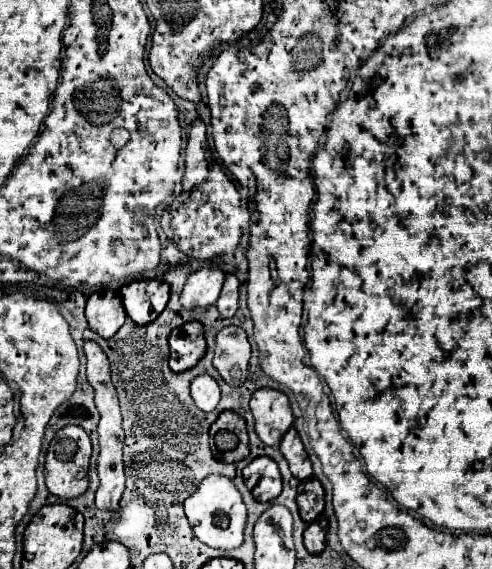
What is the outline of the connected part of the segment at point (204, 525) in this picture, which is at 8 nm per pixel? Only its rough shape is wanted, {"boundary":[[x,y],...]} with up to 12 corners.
{"boundary":[[206,476],[184,500],[196,538],[238,548],[246,506],[234,482]]}

